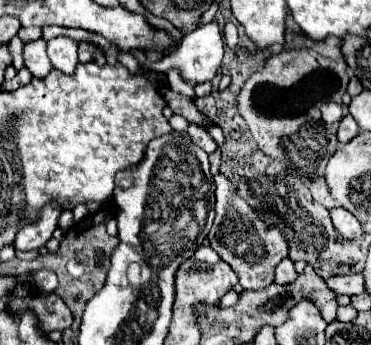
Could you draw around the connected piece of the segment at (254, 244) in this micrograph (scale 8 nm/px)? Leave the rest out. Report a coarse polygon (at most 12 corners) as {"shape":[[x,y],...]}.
{"shape":[[215,176],[211,248],[245,290],[273,282],[287,258],[235,186]]}

